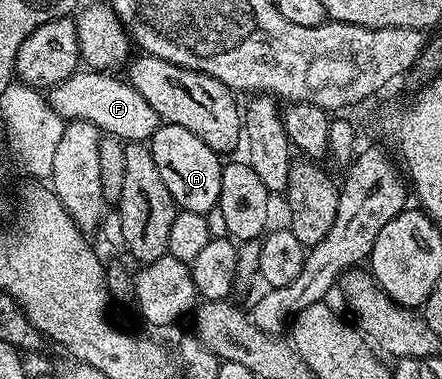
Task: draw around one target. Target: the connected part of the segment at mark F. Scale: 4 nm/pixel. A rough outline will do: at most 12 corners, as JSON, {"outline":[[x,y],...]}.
{"outline":[[78,69],[48,87],[65,122],[148,143],[160,116],[124,77]]}

